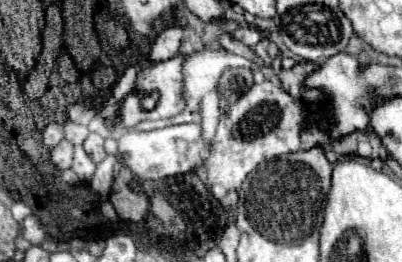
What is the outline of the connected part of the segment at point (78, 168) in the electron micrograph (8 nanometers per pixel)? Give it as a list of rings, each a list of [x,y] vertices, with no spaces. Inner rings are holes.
[[[78,145],[76,151],[74,151],[74,163],[72,163],[72,171],[80,177],[80,181],[90,181],[92,175],[94,175],[94,169],[92,169],[92,163],[90,163],[90,157],[86,155],[84,147]]]

